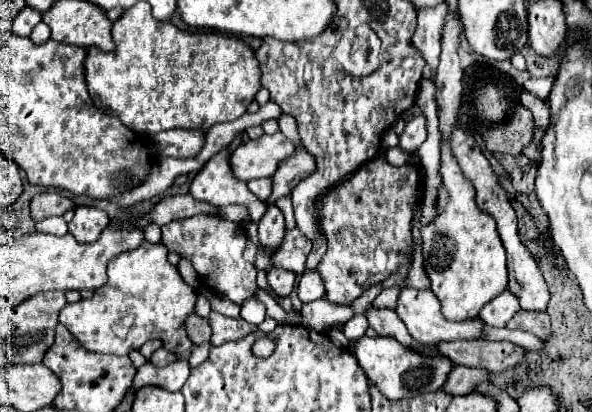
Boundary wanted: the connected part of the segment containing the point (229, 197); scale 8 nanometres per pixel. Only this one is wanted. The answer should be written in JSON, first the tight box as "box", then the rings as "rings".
{"box":[190,150,266,222],"rings":[[[226,150],[212,156],[194,176],[190,194],[194,200],[204,200],[220,208],[230,204],[246,206],[252,222],[258,222],[266,212],[266,204],[260,202],[254,194],[250,194],[246,184],[232,174],[226,160]]]}

